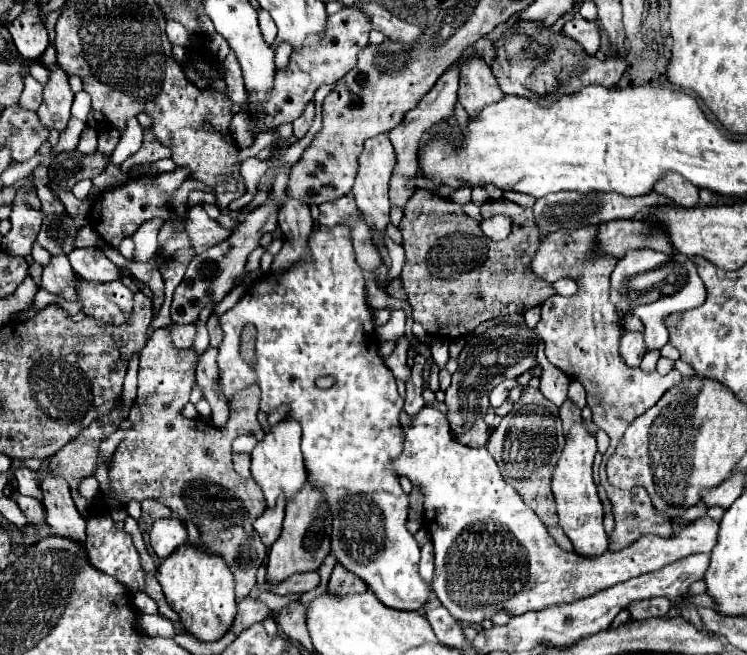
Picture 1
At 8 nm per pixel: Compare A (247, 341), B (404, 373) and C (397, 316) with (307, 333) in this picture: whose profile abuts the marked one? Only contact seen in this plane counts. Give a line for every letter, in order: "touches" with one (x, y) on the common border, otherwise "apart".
A: touches (254, 344)
B: touches (389, 369)
C: touches (376, 335)

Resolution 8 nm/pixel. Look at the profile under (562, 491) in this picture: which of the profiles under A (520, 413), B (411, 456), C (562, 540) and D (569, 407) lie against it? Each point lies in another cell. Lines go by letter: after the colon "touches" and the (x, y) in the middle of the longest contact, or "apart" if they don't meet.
A: touches (550, 482)
B: touches (590, 555)
C: touches (568, 537)
D: touches (571, 425)

